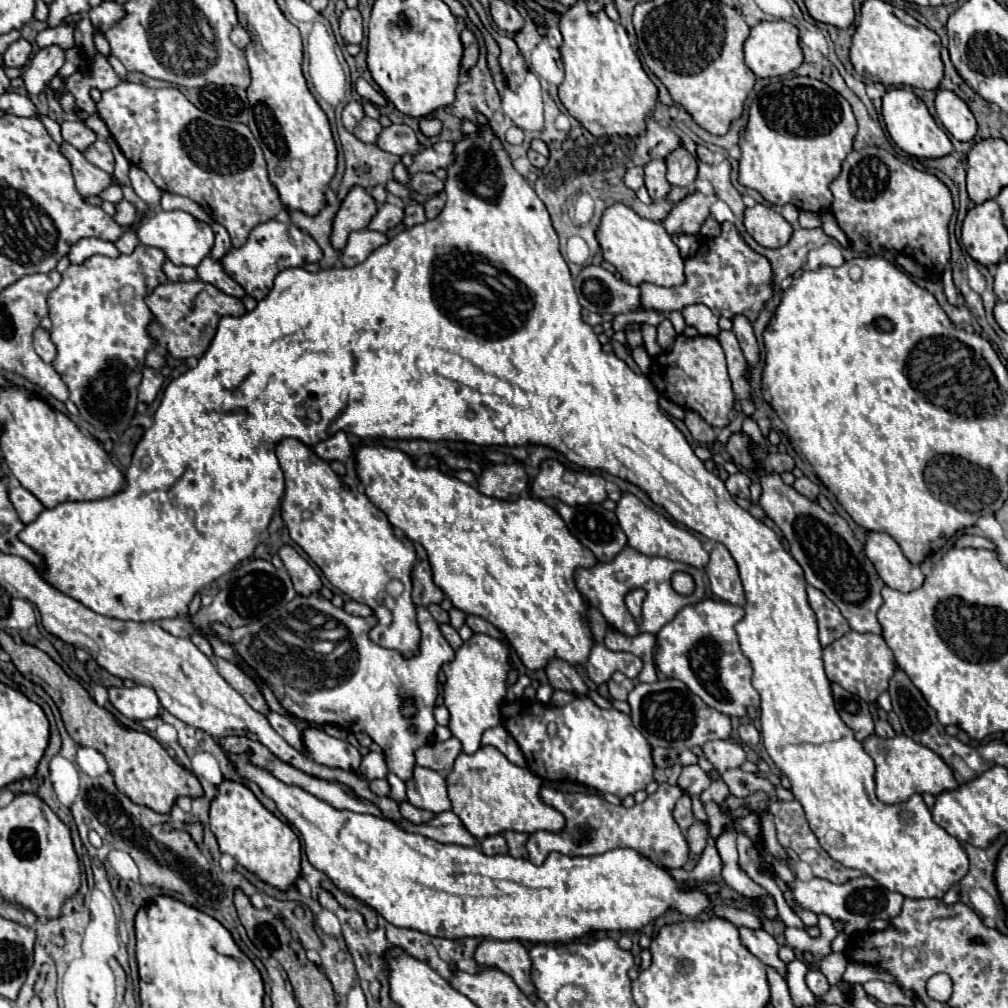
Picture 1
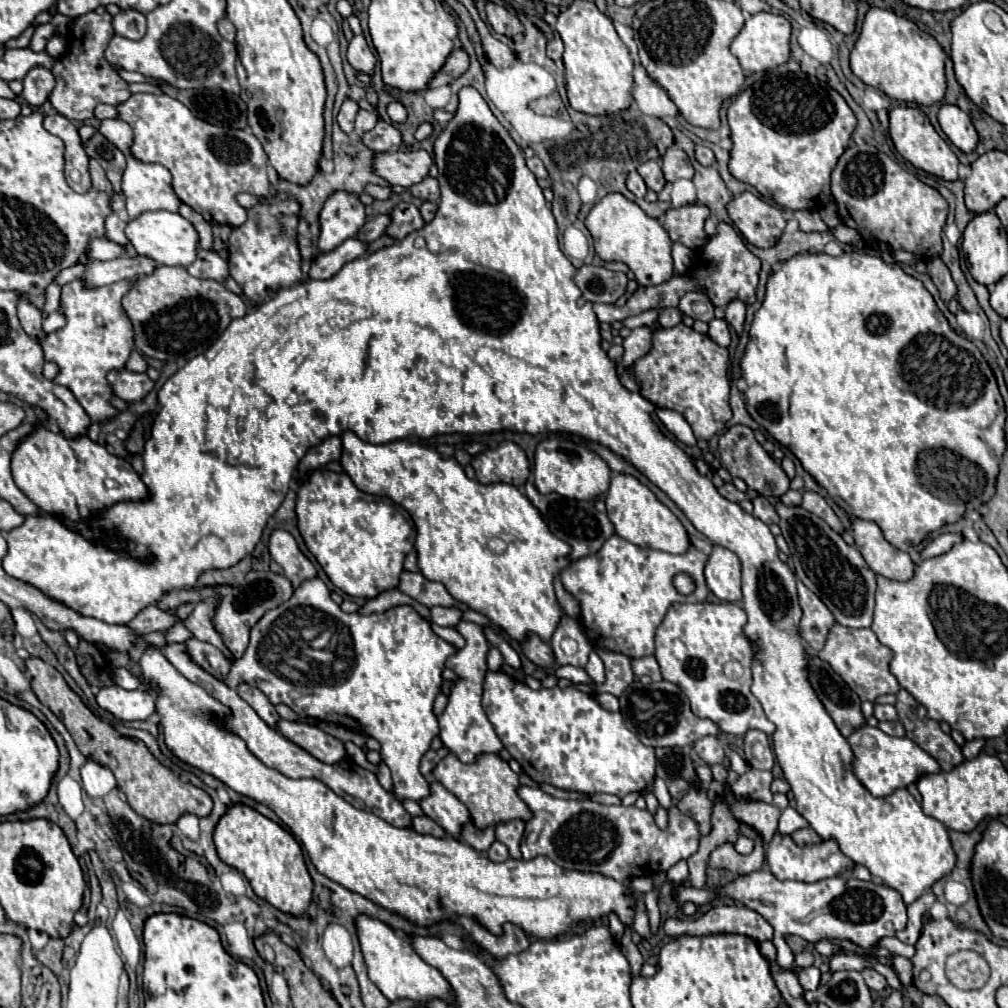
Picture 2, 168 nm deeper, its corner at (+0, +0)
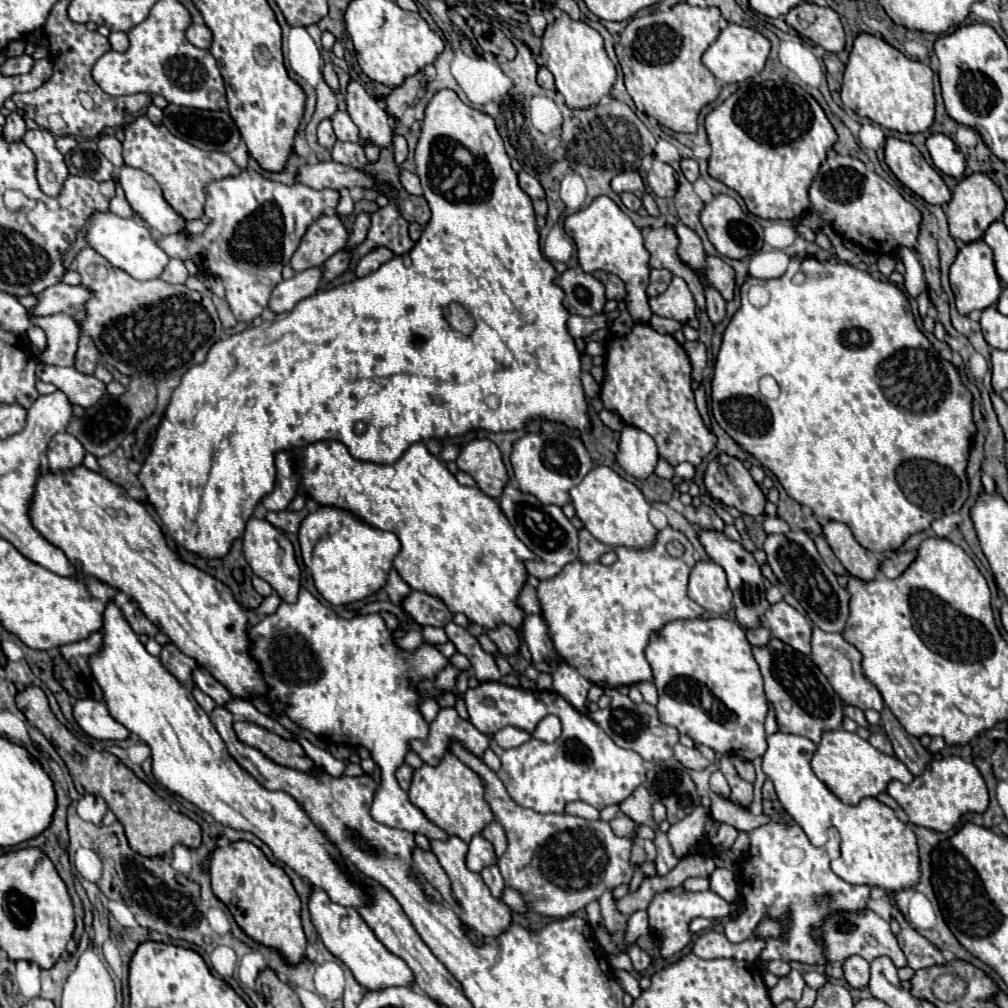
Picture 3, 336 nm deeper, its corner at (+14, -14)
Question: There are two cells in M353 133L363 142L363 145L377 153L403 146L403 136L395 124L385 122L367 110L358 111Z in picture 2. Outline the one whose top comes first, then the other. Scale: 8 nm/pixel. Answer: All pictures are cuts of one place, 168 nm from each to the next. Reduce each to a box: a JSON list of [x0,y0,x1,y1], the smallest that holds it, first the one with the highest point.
[[354,110,380,139],[359,119,403,153]]

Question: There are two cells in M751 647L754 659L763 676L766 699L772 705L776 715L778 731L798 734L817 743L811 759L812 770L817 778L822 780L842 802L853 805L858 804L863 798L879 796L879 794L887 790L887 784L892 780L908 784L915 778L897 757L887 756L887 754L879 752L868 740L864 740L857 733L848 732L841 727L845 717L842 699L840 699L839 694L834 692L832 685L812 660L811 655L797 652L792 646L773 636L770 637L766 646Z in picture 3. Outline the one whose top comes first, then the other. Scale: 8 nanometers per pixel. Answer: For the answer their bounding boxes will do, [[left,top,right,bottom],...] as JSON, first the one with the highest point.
[[751,636,845,743],[811,727,915,805]]

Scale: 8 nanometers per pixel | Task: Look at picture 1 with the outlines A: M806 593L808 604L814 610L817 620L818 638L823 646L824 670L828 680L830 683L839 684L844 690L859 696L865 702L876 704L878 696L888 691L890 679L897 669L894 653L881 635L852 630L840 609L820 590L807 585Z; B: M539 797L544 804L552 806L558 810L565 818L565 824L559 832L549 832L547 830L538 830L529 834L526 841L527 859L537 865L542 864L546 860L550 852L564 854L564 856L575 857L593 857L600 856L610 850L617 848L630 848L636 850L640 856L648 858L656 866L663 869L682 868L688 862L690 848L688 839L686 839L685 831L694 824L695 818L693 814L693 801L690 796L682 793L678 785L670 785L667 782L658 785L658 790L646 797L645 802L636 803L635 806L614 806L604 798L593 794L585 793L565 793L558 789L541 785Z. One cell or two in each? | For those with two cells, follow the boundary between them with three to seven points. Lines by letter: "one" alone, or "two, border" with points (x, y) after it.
A: two, border (850, 629), (836, 639), (823, 647)
B: two, border (683, 794), (675, 802), (672, 816), (677, 825), (684, 831)

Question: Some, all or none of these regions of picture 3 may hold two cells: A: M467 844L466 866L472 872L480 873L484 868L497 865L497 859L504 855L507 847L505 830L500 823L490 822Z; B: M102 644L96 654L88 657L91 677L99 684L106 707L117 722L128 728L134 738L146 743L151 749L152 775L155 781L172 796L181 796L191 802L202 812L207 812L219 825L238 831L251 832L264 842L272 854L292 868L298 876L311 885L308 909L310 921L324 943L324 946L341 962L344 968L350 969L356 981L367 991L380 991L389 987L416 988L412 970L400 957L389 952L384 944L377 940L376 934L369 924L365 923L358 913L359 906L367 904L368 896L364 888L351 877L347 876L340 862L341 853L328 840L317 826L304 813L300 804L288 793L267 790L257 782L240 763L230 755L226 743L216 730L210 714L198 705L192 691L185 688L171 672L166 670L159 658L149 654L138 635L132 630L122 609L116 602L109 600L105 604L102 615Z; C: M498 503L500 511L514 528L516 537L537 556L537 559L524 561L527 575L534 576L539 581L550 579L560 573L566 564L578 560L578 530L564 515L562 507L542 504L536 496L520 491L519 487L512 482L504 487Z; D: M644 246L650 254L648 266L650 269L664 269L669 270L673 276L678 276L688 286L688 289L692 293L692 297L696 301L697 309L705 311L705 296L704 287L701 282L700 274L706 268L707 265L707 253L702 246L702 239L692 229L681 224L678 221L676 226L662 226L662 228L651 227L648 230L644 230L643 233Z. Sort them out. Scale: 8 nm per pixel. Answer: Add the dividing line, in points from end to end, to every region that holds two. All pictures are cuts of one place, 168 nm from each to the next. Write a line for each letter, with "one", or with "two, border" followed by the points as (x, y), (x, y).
A: two, border (480, 833), (489, 841), (498, 857)
B: two, border (311, 887), (319, 887), (336, 903), (351, 905), (357, 908)
C: one
D: two, border (673, 226), (673, 232), (678, 241), (675, 247), (677, 257), (699, 274)

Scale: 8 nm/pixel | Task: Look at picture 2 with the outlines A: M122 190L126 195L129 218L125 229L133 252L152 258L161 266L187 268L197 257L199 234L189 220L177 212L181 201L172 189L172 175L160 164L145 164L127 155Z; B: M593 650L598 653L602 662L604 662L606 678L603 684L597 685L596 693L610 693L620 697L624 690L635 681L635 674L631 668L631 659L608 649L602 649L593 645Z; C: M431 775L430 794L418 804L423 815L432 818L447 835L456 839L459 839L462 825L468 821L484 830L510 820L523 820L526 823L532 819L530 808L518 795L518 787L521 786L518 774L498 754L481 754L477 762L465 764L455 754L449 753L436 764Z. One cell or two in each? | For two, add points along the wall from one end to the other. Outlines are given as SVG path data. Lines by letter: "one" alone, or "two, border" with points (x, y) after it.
A: two, border (176, 211), (168, 211), (166, 209), (146, 210), (135, 218), (130, 219)
B: one
C: two, border (432, 778), (439, 781), (466, 808), (471, 820)

